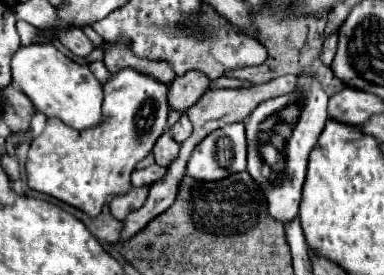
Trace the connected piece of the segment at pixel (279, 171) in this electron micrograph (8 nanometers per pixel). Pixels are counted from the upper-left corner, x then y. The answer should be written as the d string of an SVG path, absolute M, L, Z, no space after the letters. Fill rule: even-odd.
M303 72L303 76L297 76L297 90L273 100L265 100L245 122L249 142L247 172L261 186L269 202L269 214L281 222L287 222L299 214L307 158L325 126L327 100L329 96L321 88L317 76L307 76Z

